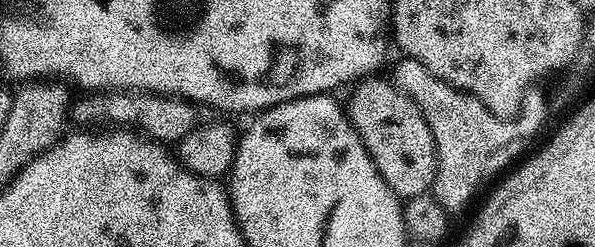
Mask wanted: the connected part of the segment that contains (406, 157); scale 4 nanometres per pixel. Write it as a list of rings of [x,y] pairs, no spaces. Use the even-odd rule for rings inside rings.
[[[364,77],[354,87],[356,90],[352,92],[351,99],[345,102],[345,113],[369,152],[377,172],[396,196],[406,200],[428,193],[437,181],[439,169],[433,132],[419,105],[406,91],[394,81],[386,82],[375,77]]]

